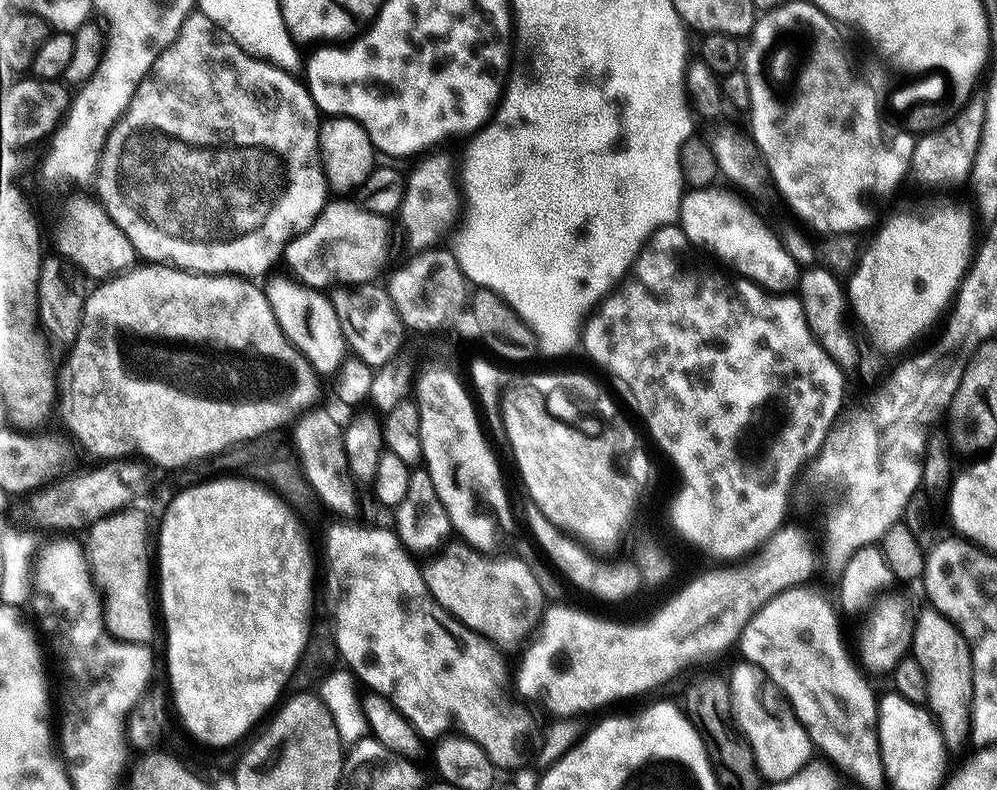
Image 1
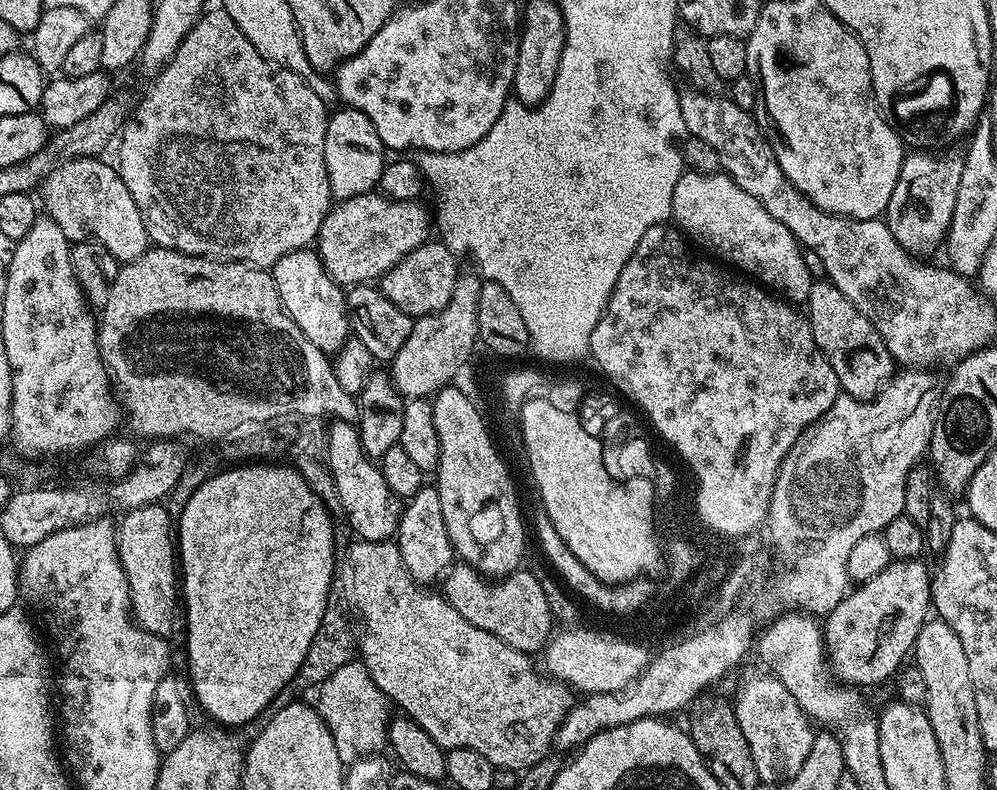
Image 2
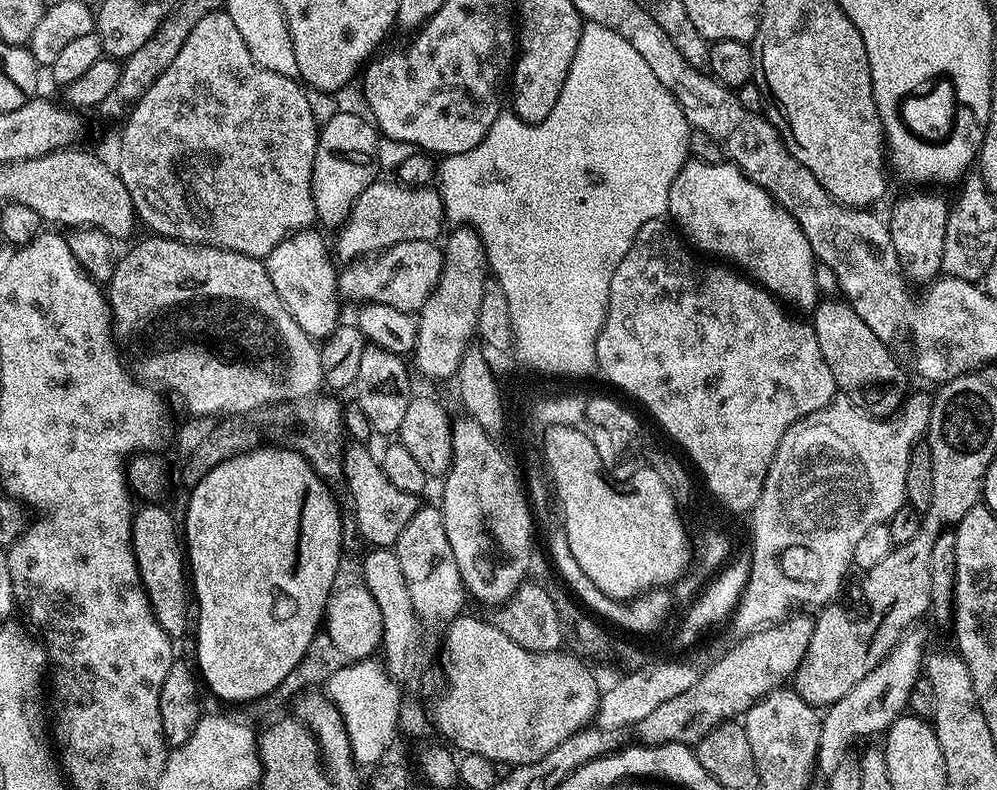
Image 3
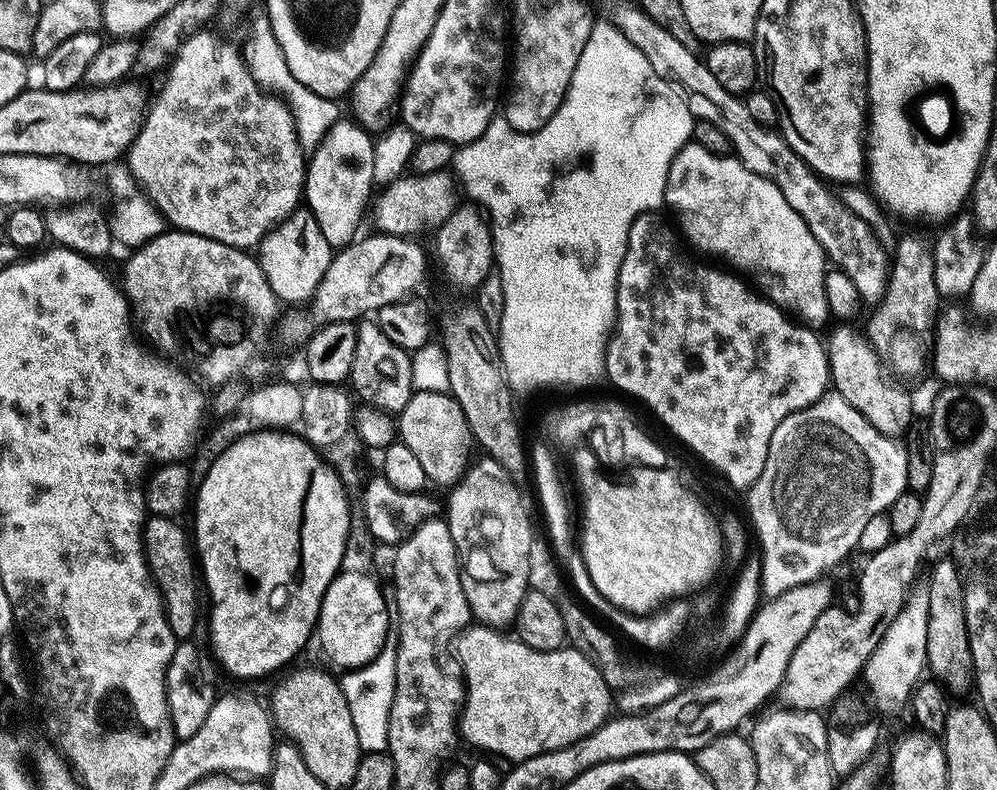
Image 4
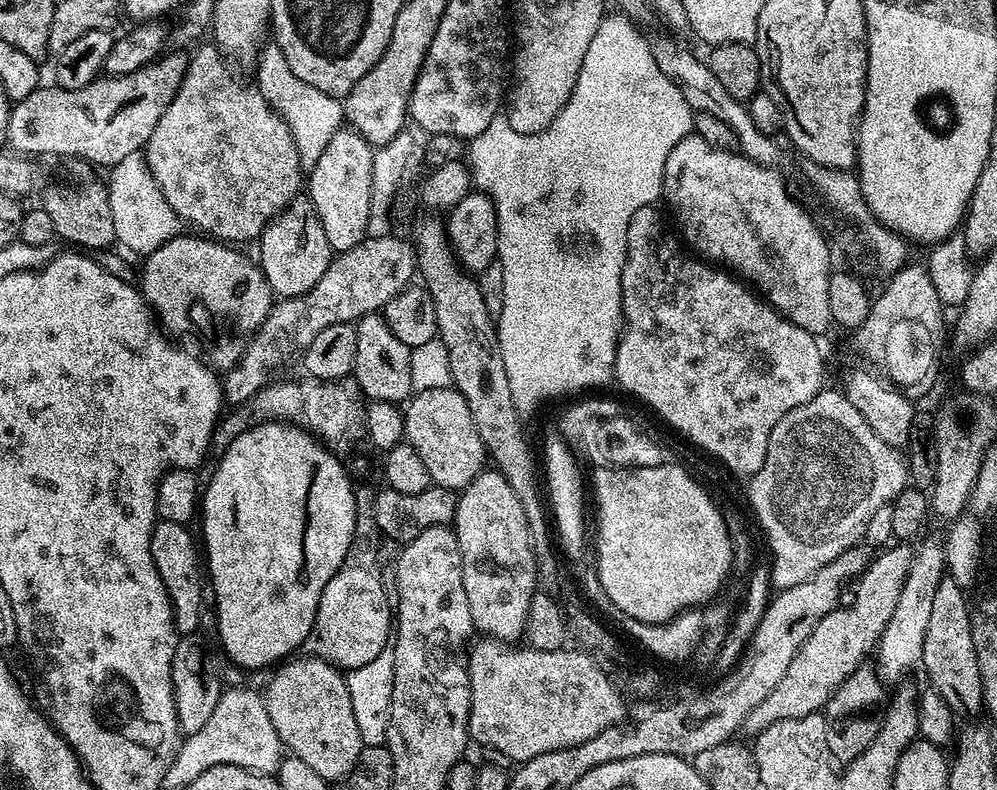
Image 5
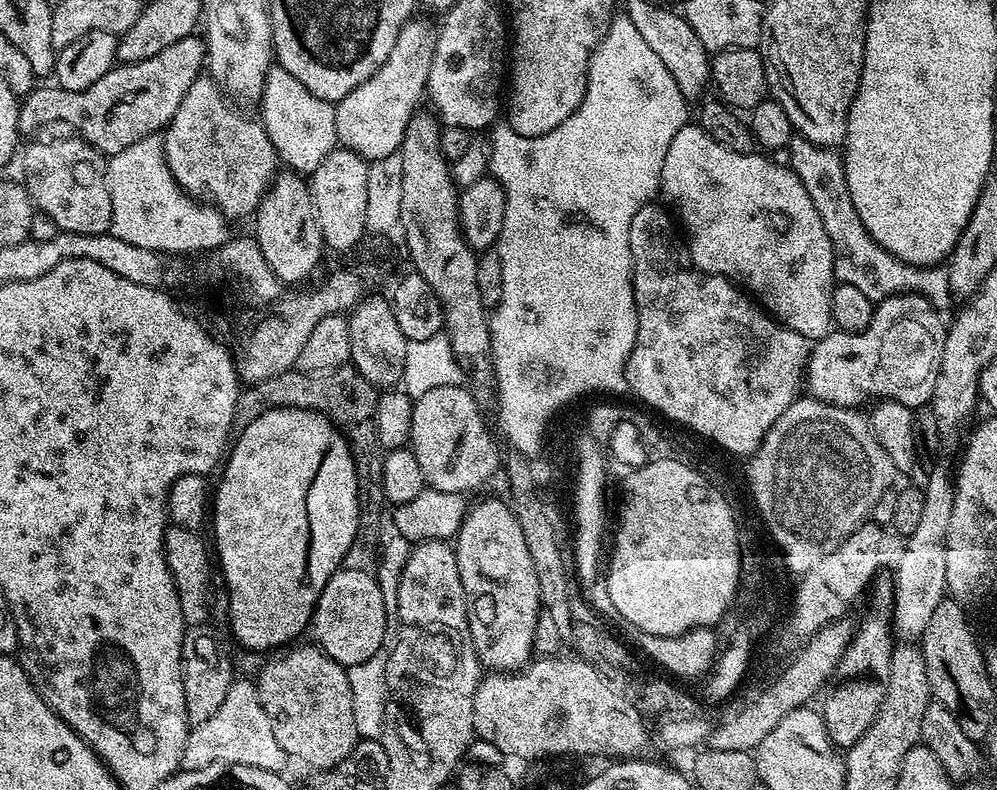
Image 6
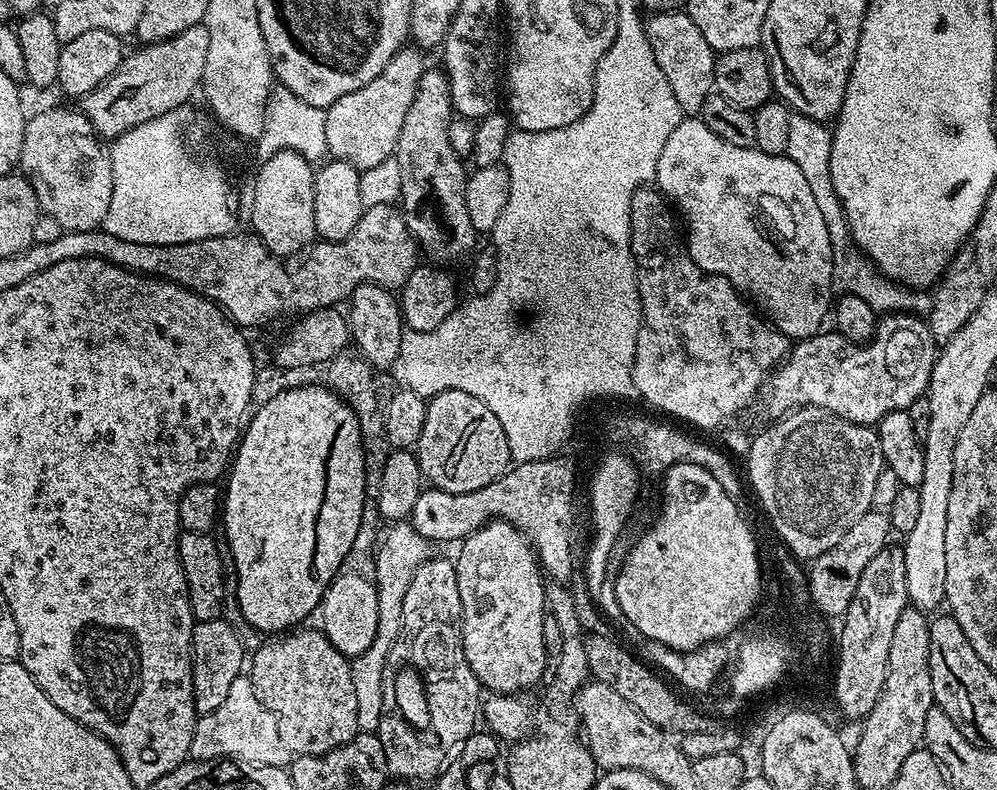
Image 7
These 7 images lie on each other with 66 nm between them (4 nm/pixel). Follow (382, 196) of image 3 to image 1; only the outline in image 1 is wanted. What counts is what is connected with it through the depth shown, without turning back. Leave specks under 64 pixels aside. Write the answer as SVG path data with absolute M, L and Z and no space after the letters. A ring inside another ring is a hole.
M352 198L329 199L320 217L311 227L288 244L284 250L283 259L288 260L293 273L301 272L301 274L296 274L303 277L308 286L312 288L324 290L327 289L327 284L340 284L336 286L371 284L381 279L380 271L387 266L388 255L392 252L392 228L388 223L390 223L389 217L372 212L363 203L355 204Z

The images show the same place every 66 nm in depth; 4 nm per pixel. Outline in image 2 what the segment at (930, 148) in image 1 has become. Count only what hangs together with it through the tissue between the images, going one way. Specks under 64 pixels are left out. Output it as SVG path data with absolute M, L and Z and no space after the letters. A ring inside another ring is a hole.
M912 150L905 155L902 170L898 170L898 182L894 182L894 194L886 213L890 234L913 257L928 258L936 247L945 243L948 227L954 215L958 182L961 181L964 157L956 150Z

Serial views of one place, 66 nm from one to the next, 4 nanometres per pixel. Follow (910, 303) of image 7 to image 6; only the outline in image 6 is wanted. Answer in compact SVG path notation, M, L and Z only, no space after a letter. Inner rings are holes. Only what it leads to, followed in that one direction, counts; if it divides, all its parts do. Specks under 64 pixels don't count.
M796 134L787 146L786 155L790 160L789 168L806 187L822 226L826 229L826 236L830 238L837 283L856 286L875 304L903 292L924 296L937 310L945 310L950 302L953 303L945 267L932 265L928 268L915 268L894 258L870 238L869 232L858 218L854 204L850 202L843 159L835 149L818 147L804 136Z

